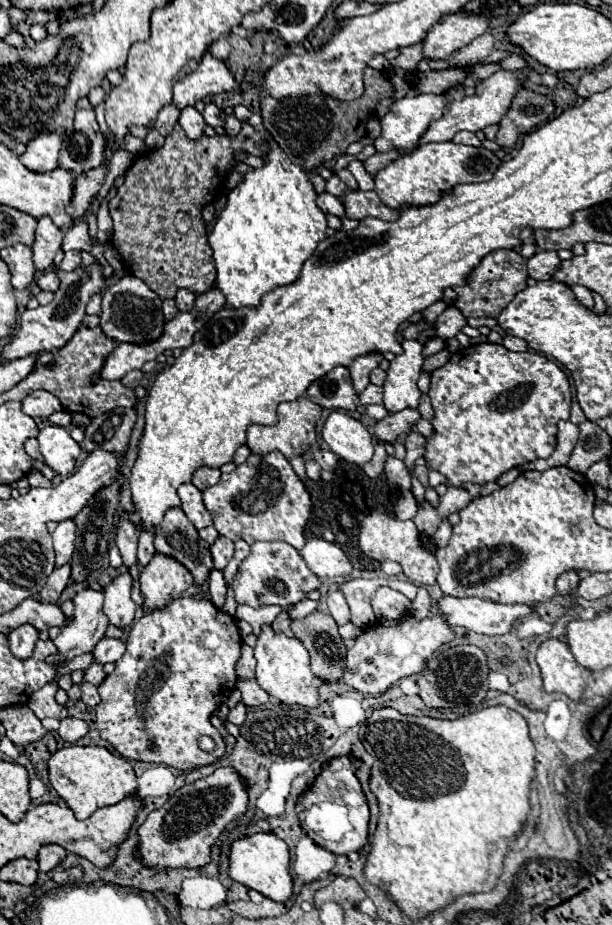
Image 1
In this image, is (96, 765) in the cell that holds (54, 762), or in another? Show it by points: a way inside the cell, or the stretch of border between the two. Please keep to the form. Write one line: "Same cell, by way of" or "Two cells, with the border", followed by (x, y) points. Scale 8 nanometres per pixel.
Same cell, by way of (75, 753)

